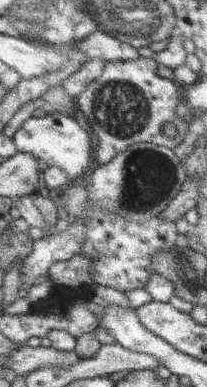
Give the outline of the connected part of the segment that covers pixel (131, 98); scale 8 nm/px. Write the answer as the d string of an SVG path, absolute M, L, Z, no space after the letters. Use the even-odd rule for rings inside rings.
M149 57L133 60L107 61L103 71L74 97L78 118L85 116L93 136L97 138L94 162L105 164L133 143L151 143L173 150L183 142L187 124L175 115L179 92L175 81L157 75L157 63ZM163 122L171 122L175 136L165 140L159 129Z

